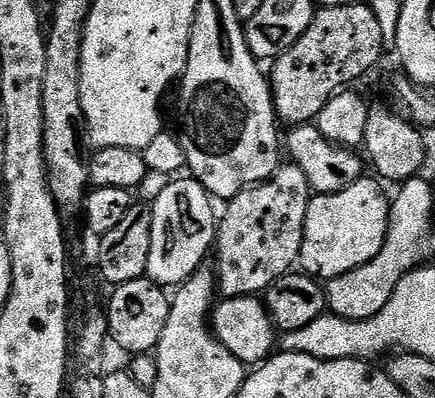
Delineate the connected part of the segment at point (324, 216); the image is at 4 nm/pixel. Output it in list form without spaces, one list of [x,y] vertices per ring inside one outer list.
[[[362,175],[351,187],[343,187],[343,191],[316,194],[307,207],[300,268],[326,283],[374,259],[388,233],[391,201],[385,198],[384,188],[380,180]]]

